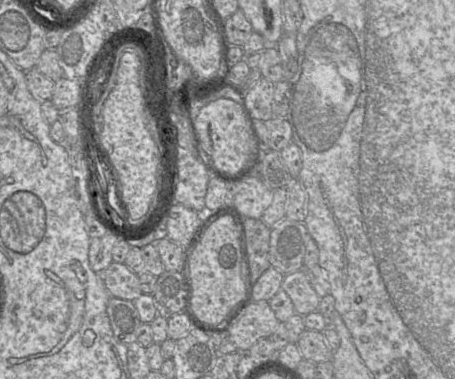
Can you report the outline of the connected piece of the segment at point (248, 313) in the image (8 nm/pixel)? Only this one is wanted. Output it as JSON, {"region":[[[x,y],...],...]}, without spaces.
{"region":[[[253,301],[234,320],[227,335],[236,351],[246,353],[261,339],[269,338],[279,323],[268,302]]]}

